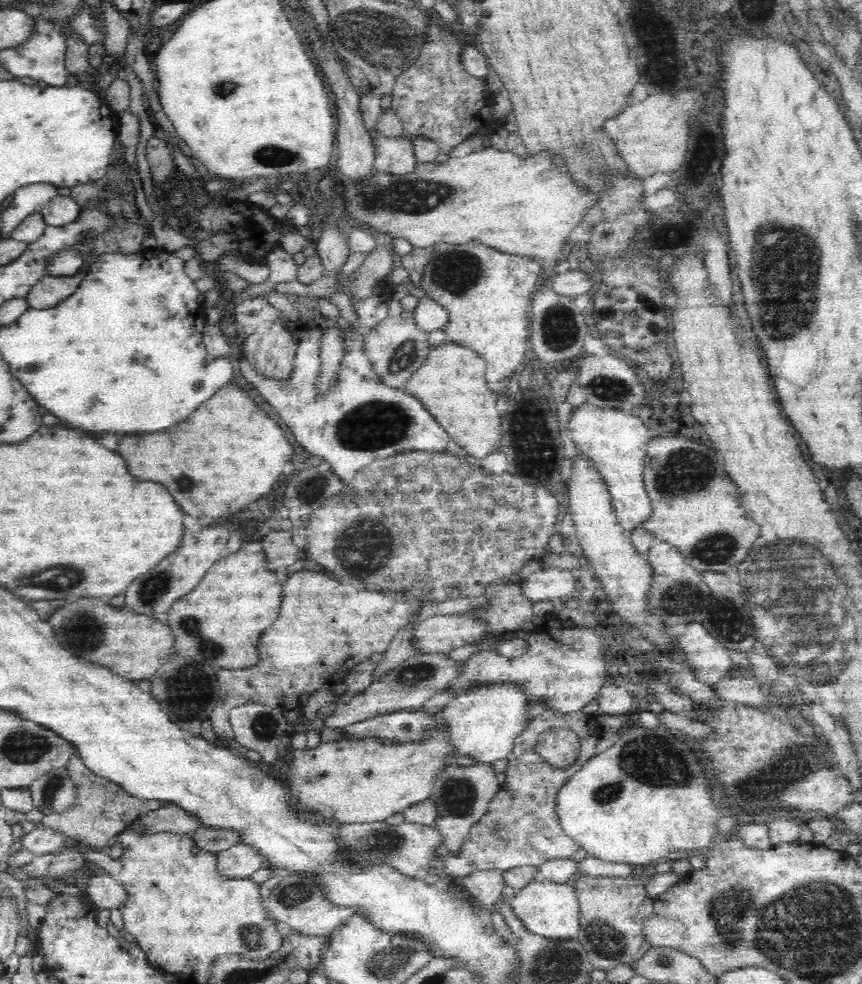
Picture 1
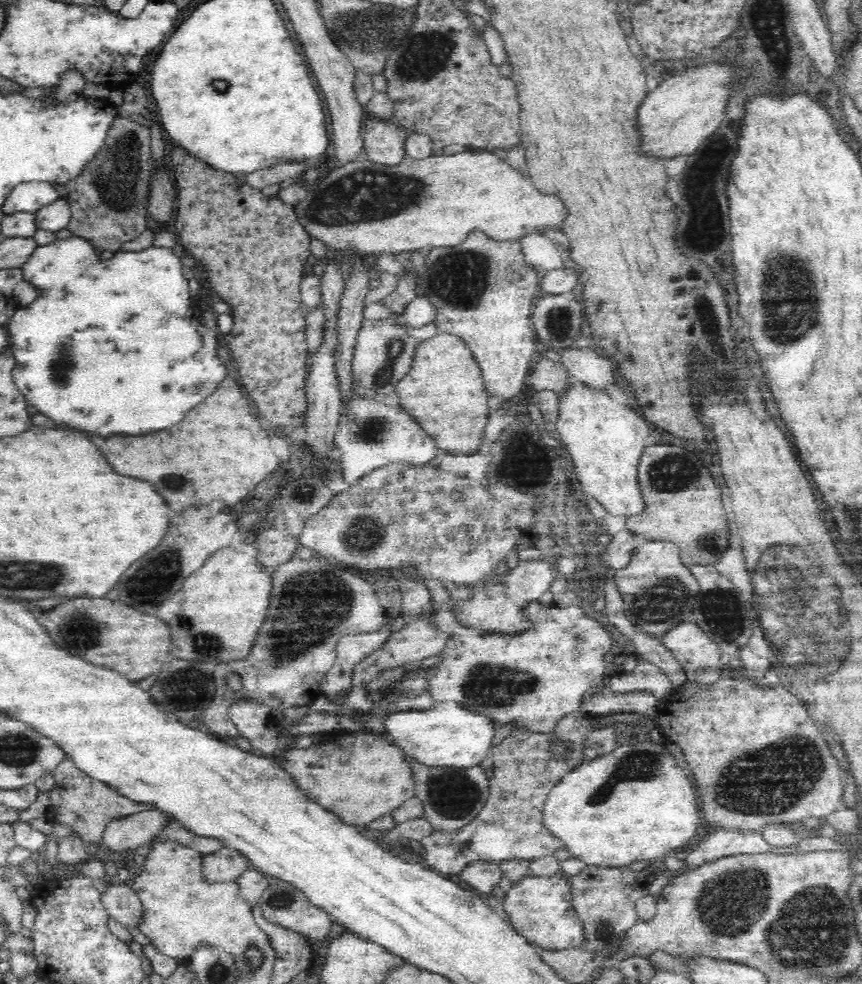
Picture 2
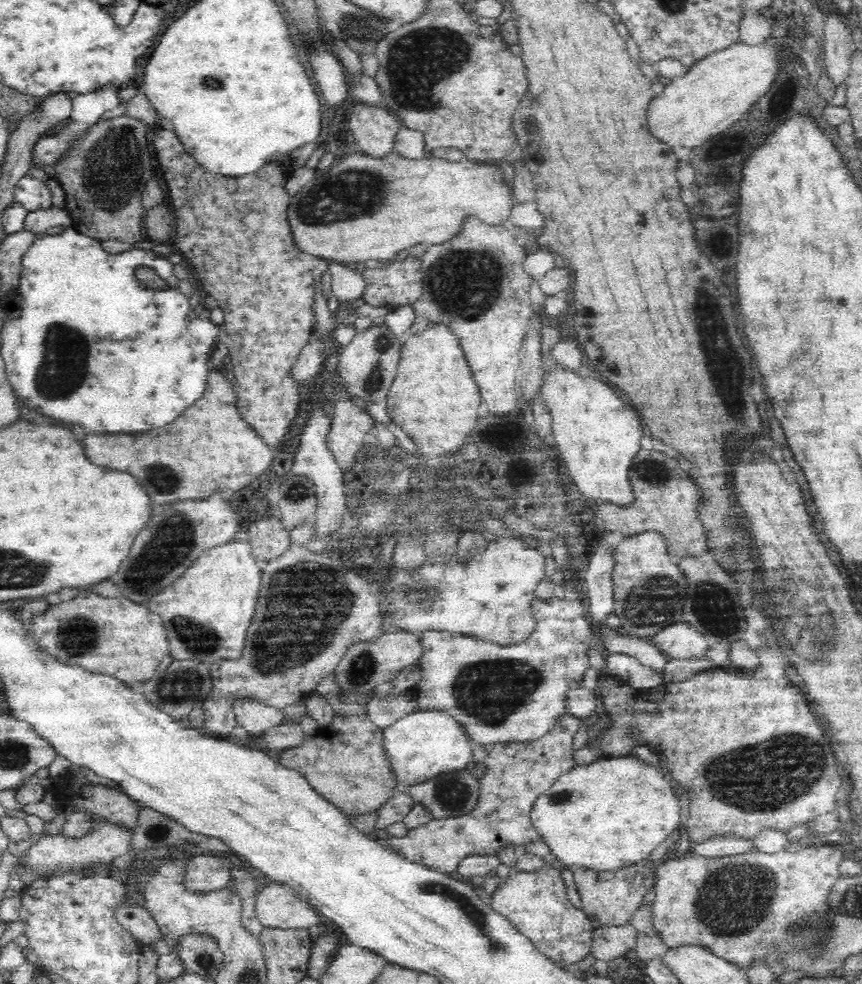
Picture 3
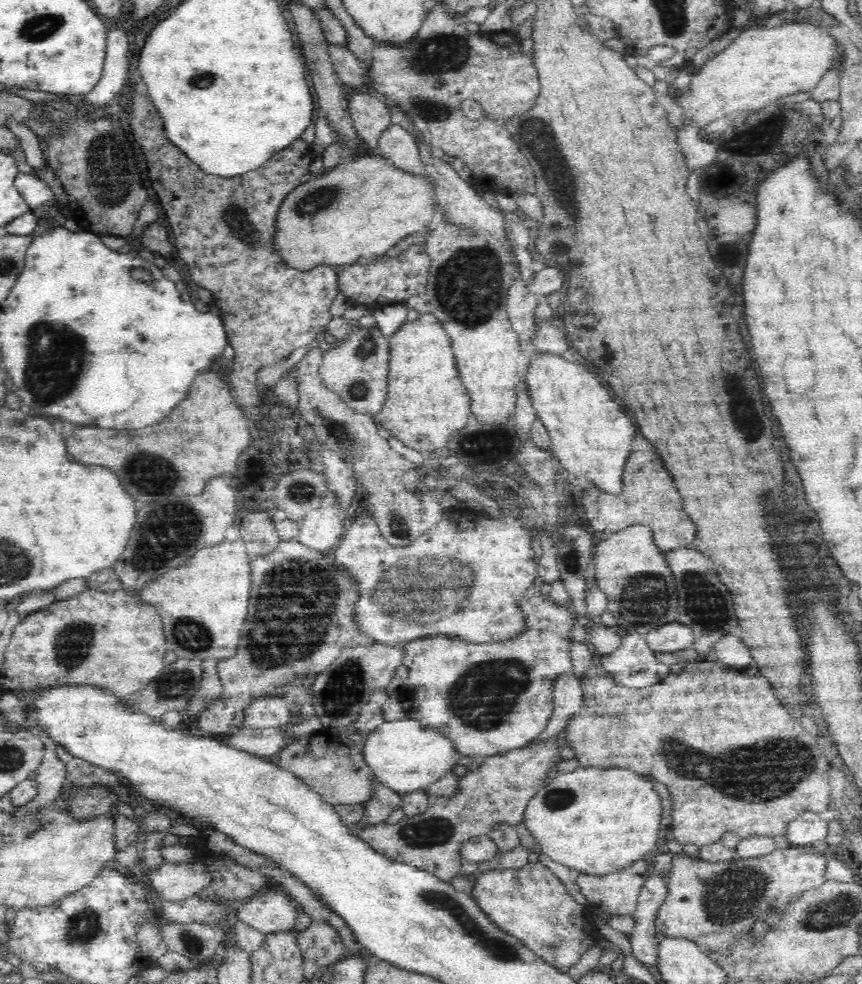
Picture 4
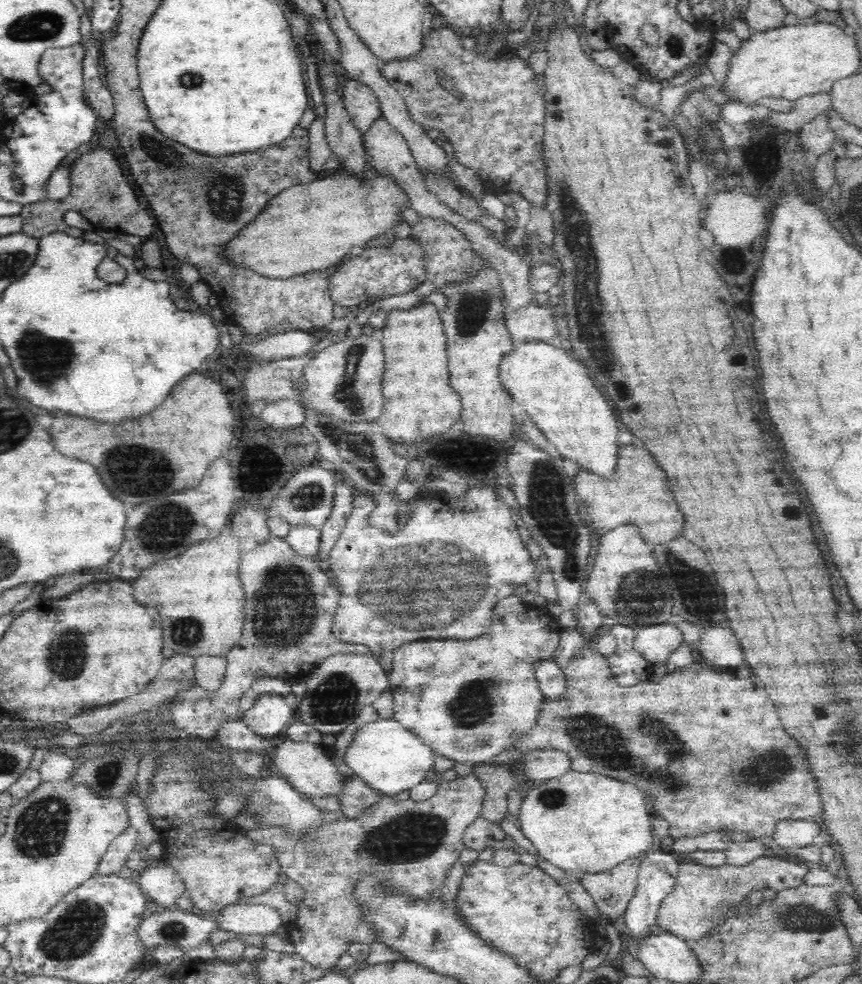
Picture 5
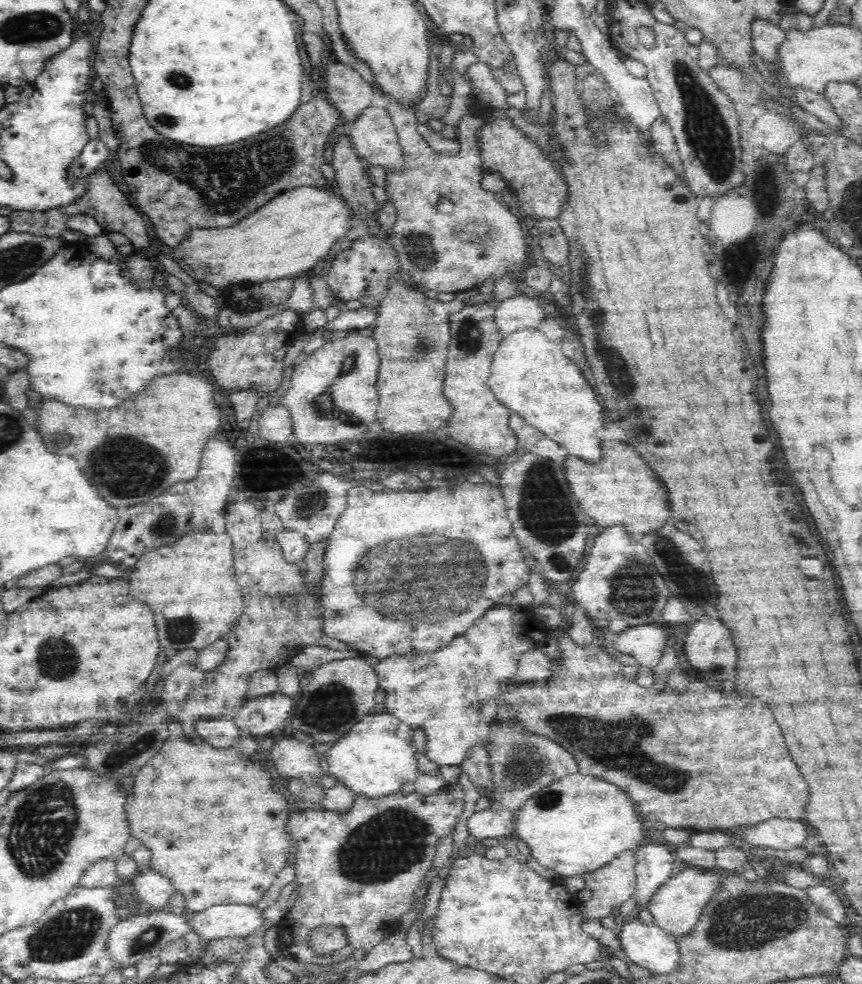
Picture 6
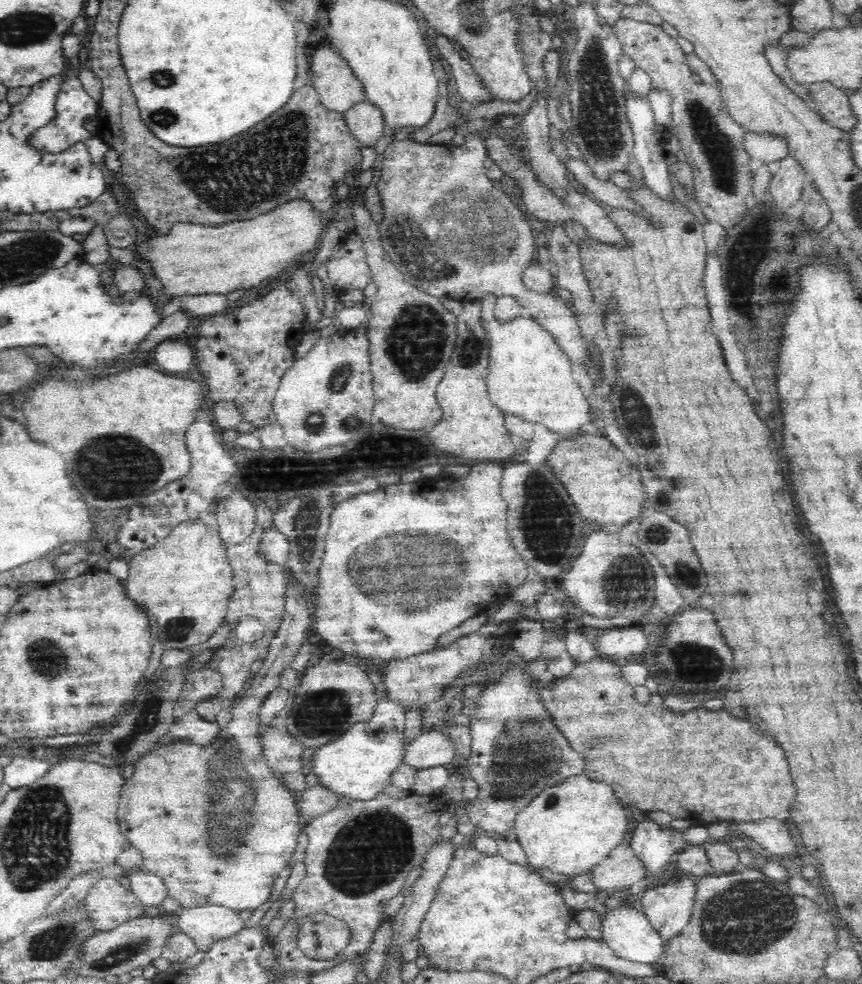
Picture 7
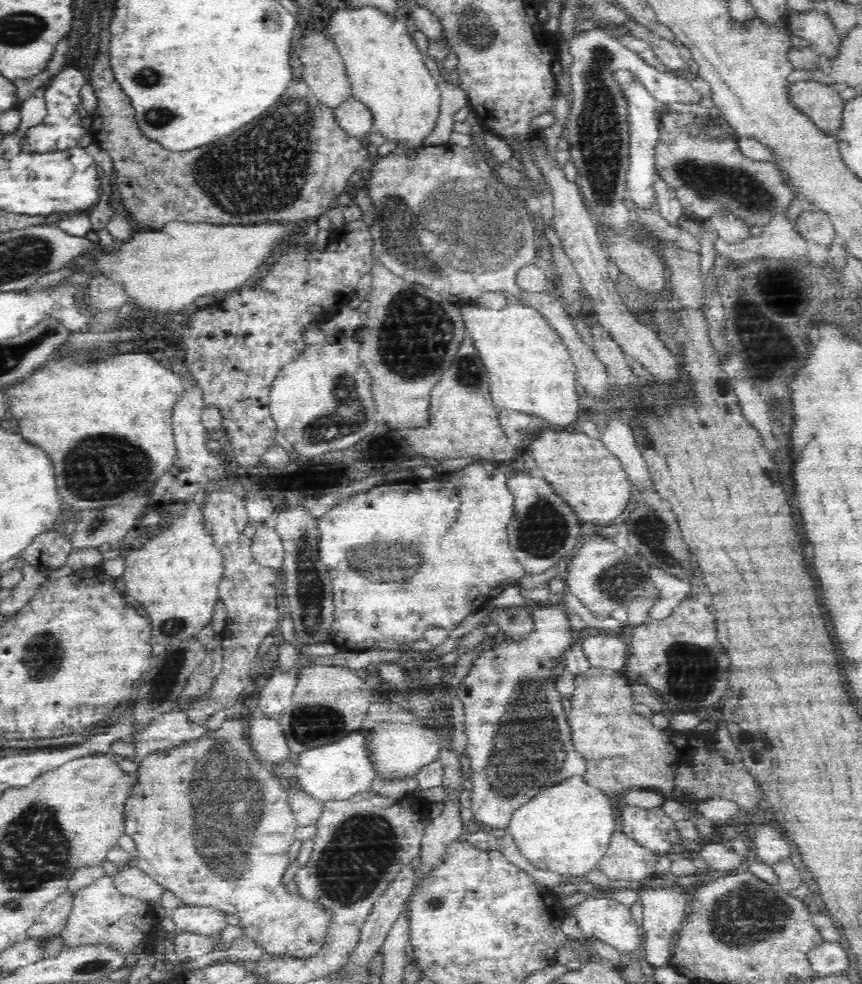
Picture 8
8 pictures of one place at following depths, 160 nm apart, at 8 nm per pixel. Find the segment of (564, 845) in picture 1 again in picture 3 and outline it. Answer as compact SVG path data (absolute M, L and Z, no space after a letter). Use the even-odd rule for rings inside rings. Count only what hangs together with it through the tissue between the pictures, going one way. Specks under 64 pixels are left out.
M564 713L550 732L538 740L491 745L483 760L486 772L479 779L479 797L470 812L457 817L432 817L426 824L409 828L406 836L383 832L381 843L410 862L447 875L456 872L459 862L469 854L497 854L497 850L507 844L527 846L540 842L541 837L534 828L529 812L534 801L547 788L574 768L573 738L581 726L580 719Z

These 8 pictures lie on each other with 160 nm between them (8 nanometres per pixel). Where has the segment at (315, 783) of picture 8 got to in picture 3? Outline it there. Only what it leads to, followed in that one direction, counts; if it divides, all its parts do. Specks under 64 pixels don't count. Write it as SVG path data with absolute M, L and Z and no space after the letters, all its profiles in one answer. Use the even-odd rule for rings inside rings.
M416 711L398 719L382 732L382 748L391 774L405 789L422 784L438 774L466 768L472 760L470 741L453 718L438 711Z

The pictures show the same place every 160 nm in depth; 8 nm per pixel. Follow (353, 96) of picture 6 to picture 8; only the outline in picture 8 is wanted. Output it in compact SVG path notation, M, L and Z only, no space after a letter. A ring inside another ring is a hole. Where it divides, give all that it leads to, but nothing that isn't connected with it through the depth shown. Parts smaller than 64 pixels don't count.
M304 28L298 38L296 36L291 38L291 47L298 56L298 62L302 64L302 81L320 102L333 109L351 96L345 62L338 52L335 42L332 42L322 30Z

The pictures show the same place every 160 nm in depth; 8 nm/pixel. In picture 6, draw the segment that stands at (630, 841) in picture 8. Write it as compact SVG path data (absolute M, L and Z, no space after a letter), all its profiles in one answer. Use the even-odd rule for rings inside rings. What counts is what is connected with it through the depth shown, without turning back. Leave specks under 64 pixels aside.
M635 849L623 850L602 868L582 874L592 892L590 902L583 904L585 920L608 917L635 894L637 876Z

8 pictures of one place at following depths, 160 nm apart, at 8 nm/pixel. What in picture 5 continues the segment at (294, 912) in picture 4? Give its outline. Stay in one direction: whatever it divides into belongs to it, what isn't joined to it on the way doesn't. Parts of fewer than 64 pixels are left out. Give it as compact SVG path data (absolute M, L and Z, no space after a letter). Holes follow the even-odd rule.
M234 904L215 914L218 929L234 934L274 935L286 925L276 910L266 904Z

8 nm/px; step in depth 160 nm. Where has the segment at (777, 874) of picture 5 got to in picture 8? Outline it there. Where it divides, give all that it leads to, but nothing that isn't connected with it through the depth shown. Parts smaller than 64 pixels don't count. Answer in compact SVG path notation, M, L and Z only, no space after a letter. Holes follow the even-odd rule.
M672 885L663 886L660 889L638 889L637 892L641 898L643 907L642 913L644 918L642 927L647 963L654 968L667 967L672 956L672 952L670 951L671 941L687 918L689 896Z

